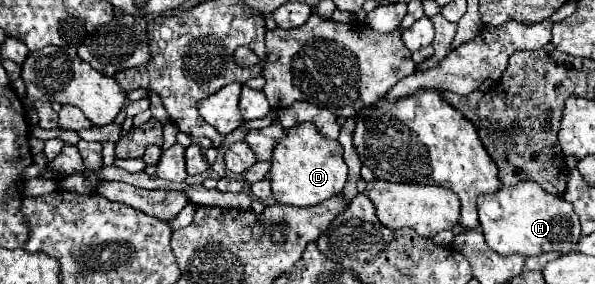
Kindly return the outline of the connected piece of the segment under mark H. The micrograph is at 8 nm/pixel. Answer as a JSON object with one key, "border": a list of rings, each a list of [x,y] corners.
{"border":[[[521,181],[513,187],[501,185],[495,193],[477,197],[479,223],[485,235],[485,243],[499,255],[521,253],[525,257],[559,251],[563,255],[573,253],[579,241],[579,217],[571,203],[561,197],[549,195],[535,181]]]}

